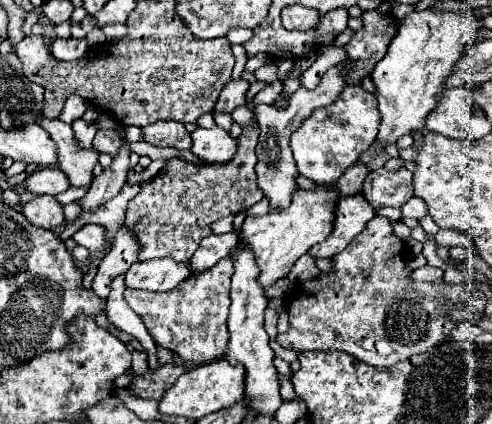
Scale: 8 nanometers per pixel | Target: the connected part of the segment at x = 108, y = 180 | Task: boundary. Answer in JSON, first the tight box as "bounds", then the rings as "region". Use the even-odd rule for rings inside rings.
{"bounds":[81,144,131,212],"region":[[[123,144],[121,150],[119,150],[119,154],[115,154],[111,166],[105,168],[99,176],[95,176],[95,180],[93,180],[87,196],[81,200],[83,212],[89,212],[91,208],[97,208],[103,202],[111,200],[115,194],[119,194],[119,190],[123,188],[123,184],[127,180],[129,156],[131,156],[131,150],[129,150],[127,144]]]}

